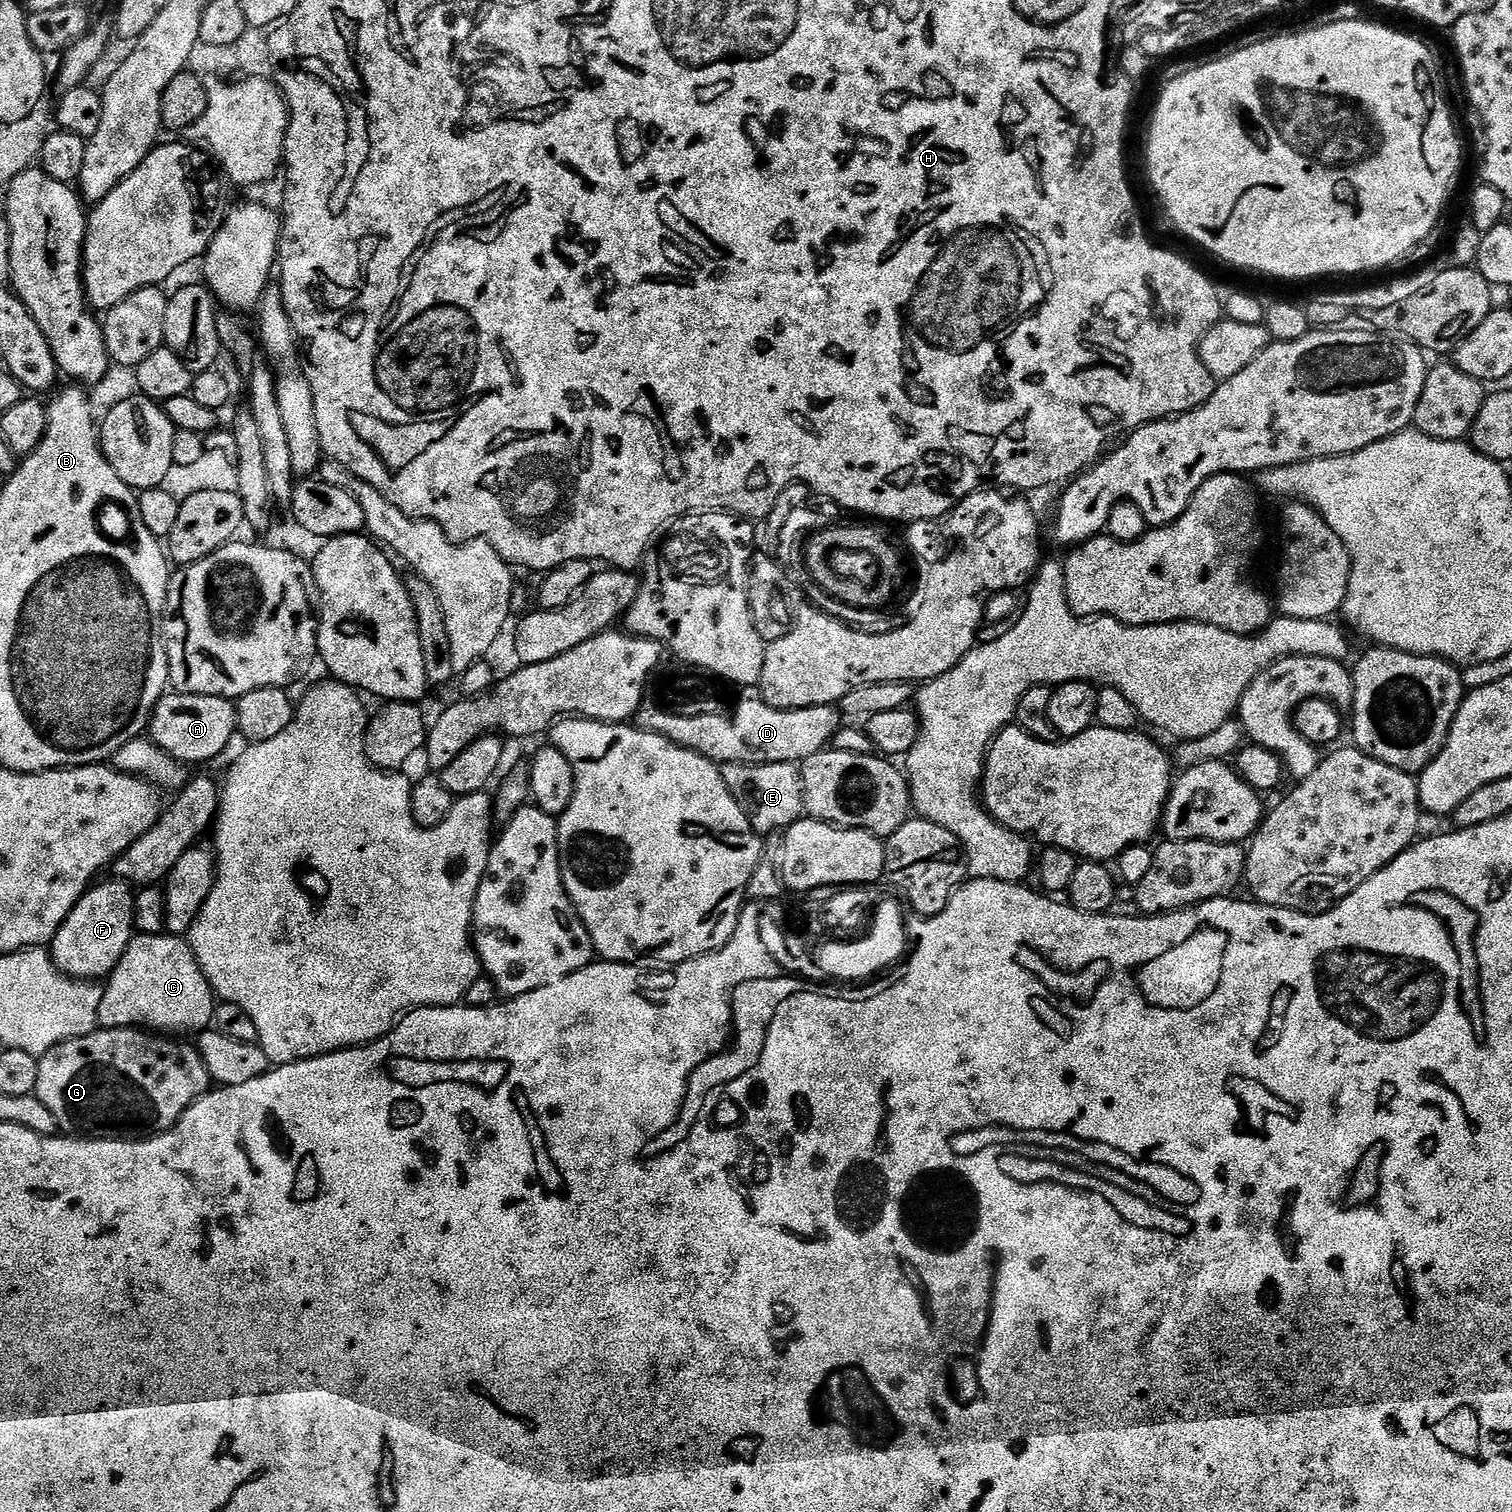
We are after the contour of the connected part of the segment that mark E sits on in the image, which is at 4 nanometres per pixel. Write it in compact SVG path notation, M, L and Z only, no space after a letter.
M774 762L773 764L725 764L720 768L722 778L734 794L738 806L750 818L754 831L767 834L769 832L784 832L791 824L796 824L805 815L804 811L804 779L800 776L800 768L794 764L783 764Z

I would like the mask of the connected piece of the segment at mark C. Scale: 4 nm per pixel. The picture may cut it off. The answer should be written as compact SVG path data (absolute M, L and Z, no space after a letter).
M133 935L132 940L126 946L126 954L122 954L122 958L118 962L118 966L112 971L111 976L107 977L106 983L103 985L104 997L102 998L102 1006L100 1007L100 1028L138 1028L141 1030L151 1030L156 1034L171 1034L176 1038L188 1038L193 1034L199 1034L213 1027L216 1018L216 1005L218 997L212 991L210 982L206 978L206 974L202 974L202 970L196 961L196 955L191 944L182 936L142 936Z

